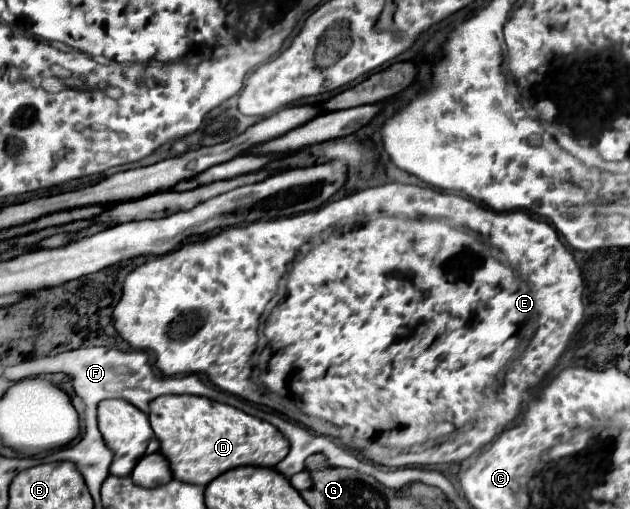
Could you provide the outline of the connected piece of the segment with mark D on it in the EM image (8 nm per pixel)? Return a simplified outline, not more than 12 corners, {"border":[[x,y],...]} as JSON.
{"border":[[204,396],[148,420],[174,478],[206,486],[288,454],[272,424]]}

